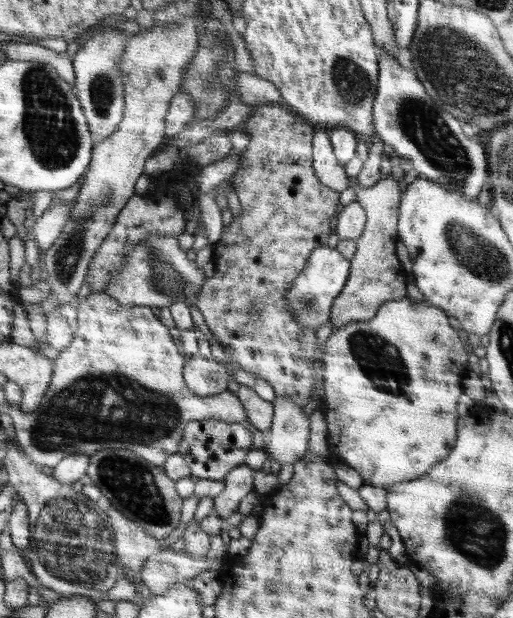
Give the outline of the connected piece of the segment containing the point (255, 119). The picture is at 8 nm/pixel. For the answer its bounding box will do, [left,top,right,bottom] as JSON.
[196,103,340,408]

